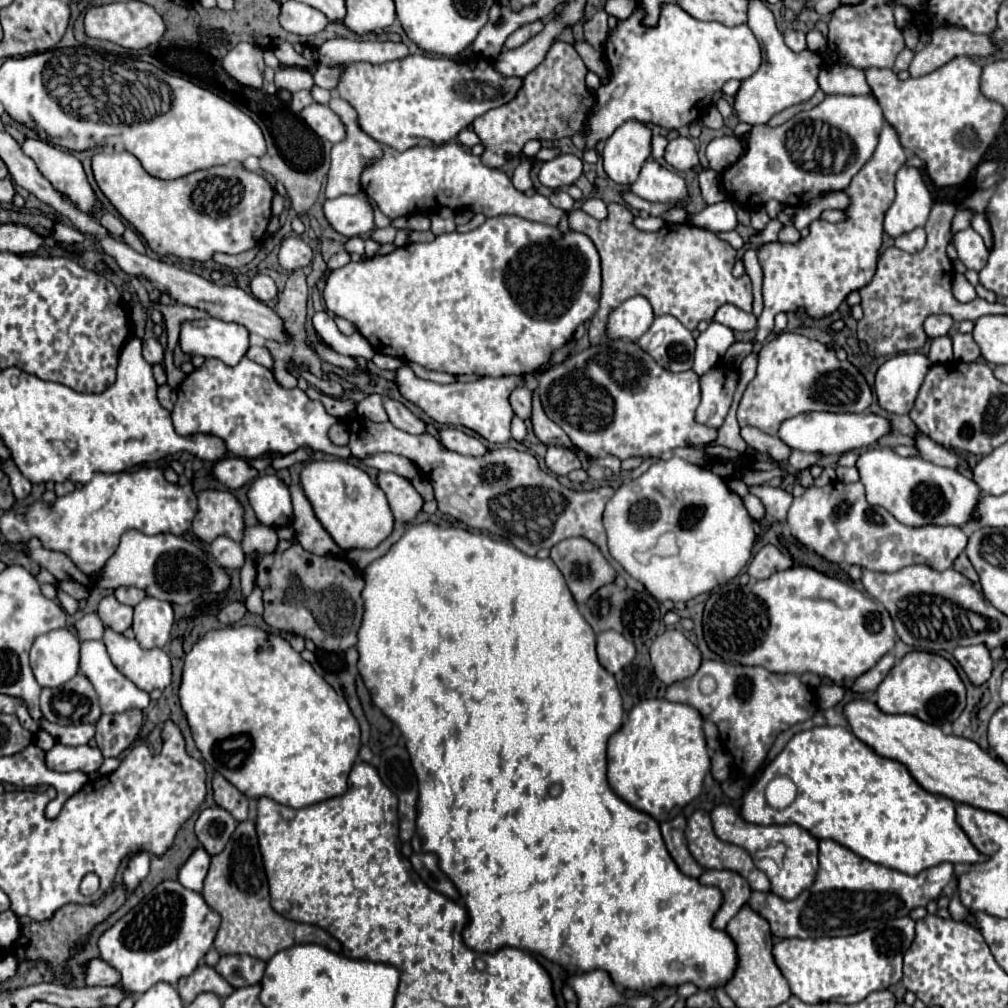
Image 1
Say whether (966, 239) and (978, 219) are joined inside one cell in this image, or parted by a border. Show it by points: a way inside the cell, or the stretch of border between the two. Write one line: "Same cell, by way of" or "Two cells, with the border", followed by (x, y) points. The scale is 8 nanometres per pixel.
Two cells, with the border (971, 227), (973, 227), (983, 237), (984, 243), (988, 246), (988, 249), (990, 249)

